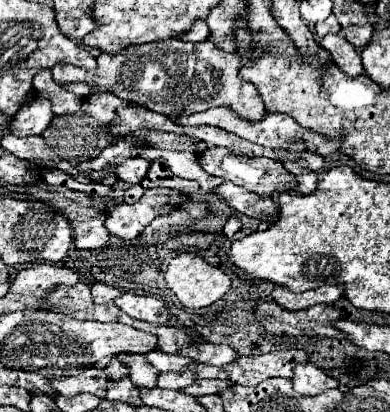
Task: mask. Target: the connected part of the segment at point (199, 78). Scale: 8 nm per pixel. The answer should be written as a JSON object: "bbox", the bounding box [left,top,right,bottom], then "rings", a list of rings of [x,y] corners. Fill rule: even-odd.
{"bbox":[53,39,263,121],"rings":[[[177,39],[143,43],[139,47],[125,47],[125,51],[119,51],[119,55],[101,53],[97,61],[99,65],[95,73],[59,63],[53,67],[53,79],[57,83],[91,81],[95,83],[95,91],[111,91],[121,99],[133,101],[149,111],[163,113],[169,117],[181,113],[205,111],[217,105],[227,105],[239,117],[249,121],[263,117],[263,111],[253,111],[253,101],[239,101],[237,91],[237,73],[241,67],[239,55],[223,53],[221,49],[213,47],[209,39],[201,43],[183,43]]]}

